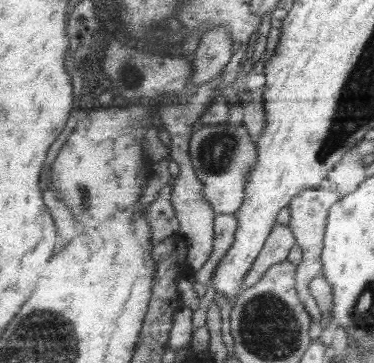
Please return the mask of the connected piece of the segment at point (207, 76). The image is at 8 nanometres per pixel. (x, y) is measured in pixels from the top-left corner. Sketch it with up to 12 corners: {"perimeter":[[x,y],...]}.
{"perimeter":[[226,27],[202,35],[193,84],[219,78],[235,50]]}

